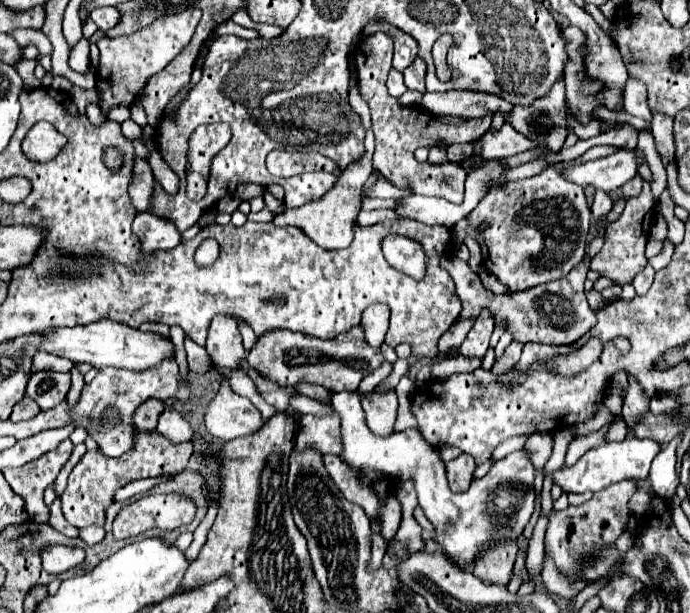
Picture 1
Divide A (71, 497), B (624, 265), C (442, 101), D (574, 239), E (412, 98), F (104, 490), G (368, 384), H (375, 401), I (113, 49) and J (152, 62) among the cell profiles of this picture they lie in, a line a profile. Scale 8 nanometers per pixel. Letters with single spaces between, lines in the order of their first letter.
A F
B
C
D
E
G
H
I J

